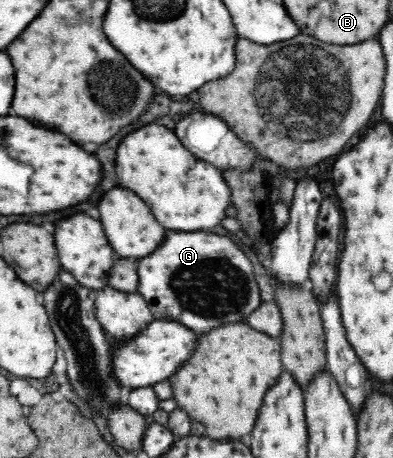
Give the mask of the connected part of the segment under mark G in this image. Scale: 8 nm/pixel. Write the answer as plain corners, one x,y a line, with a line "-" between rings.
170,233
164,245
152,255
140,261
139,295
148,301
154,318
160,321
180,321
192,331
204,335
212,329
224,327
228,323
246,323
257,309
263,305
260,289
254,279
252,262
246,253
230,238
204,233

